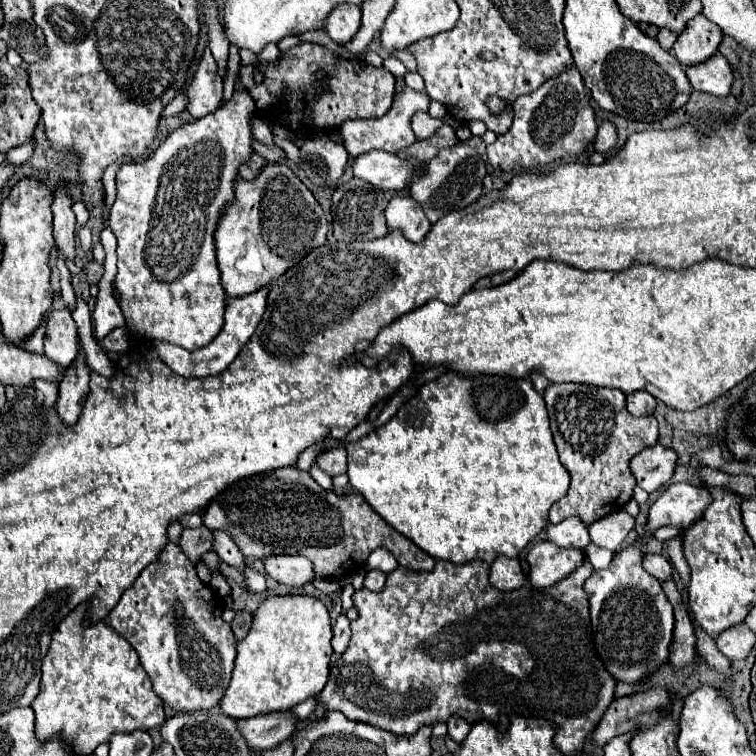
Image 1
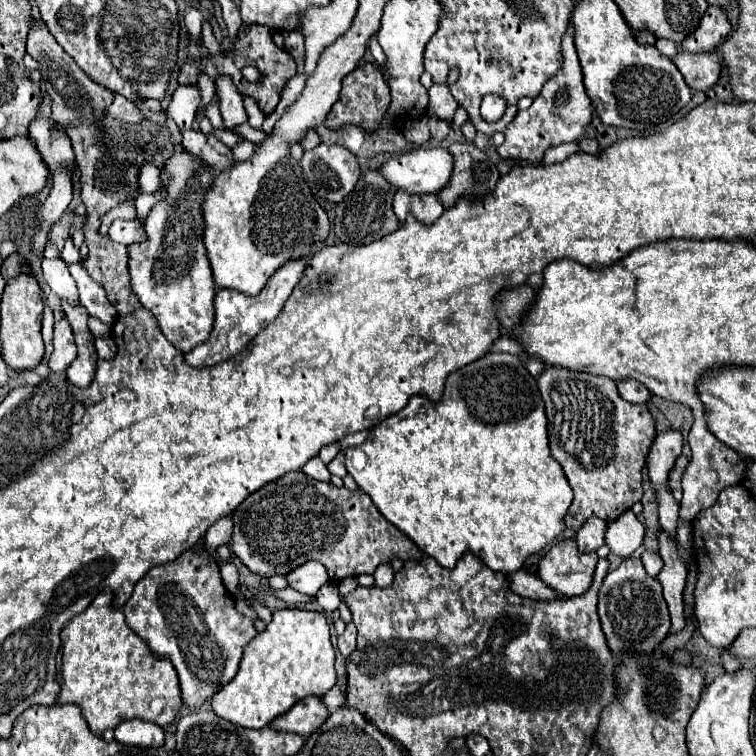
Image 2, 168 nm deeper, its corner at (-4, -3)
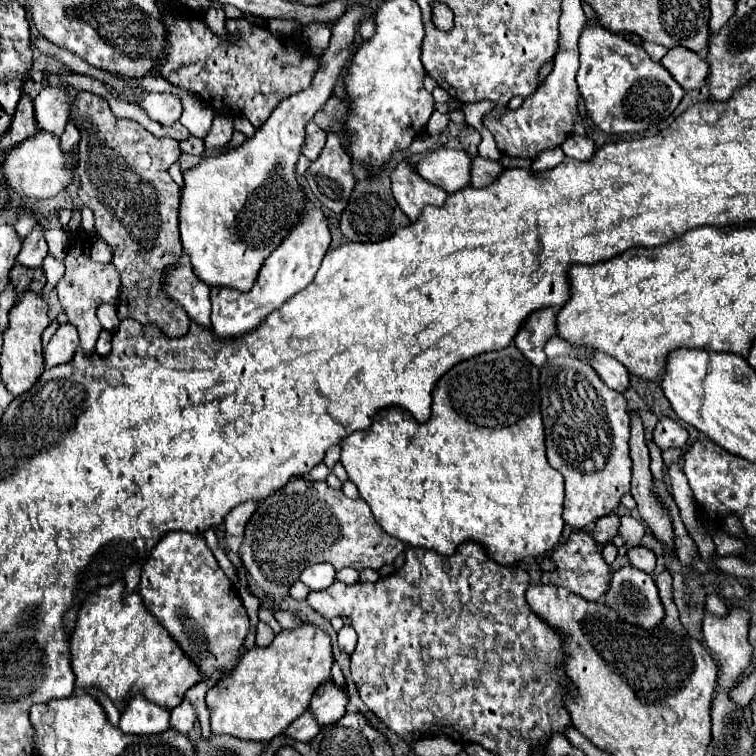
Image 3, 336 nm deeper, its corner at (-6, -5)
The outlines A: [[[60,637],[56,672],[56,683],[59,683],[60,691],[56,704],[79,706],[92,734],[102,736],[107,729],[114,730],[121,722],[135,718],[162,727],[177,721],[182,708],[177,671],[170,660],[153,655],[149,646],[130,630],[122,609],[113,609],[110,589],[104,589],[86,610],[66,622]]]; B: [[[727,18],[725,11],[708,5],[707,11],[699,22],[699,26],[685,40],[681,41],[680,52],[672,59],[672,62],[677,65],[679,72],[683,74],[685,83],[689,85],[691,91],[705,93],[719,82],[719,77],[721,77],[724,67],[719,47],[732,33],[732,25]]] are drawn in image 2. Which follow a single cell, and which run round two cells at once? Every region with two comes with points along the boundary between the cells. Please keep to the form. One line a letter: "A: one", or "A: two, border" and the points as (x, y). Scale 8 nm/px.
A: one
B: two, border (718, 50), (698, 53), (680, 51)

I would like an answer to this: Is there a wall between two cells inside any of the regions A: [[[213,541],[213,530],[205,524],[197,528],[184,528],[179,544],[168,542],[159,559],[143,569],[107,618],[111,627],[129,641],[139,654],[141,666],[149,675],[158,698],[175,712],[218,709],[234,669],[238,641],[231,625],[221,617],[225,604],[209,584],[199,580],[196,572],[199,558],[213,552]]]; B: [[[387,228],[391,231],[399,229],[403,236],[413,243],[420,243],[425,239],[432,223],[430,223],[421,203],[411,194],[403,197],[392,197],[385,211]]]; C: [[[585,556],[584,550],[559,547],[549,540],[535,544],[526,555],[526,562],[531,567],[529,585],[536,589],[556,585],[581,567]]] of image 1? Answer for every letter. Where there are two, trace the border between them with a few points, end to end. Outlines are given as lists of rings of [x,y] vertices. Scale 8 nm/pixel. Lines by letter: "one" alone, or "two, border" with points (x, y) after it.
A: two, border (179, 544), (180, 549), (195, 564)
B: one
C: one

